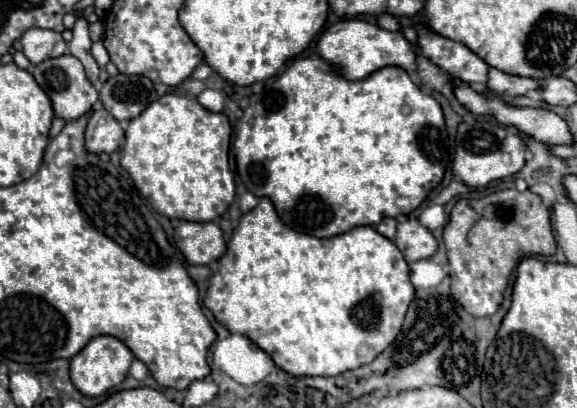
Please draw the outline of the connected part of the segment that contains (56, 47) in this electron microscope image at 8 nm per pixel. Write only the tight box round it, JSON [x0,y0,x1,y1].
[21,27,67,65]

